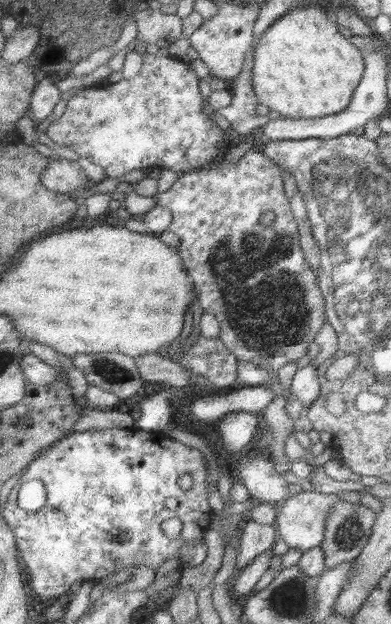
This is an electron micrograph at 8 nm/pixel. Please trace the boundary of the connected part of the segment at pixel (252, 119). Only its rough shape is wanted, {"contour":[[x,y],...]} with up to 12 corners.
{"contour":[[251,45],[239,75],[228,83],[230,104],[217,111],[239,136],[270,121],[255,113]]}

